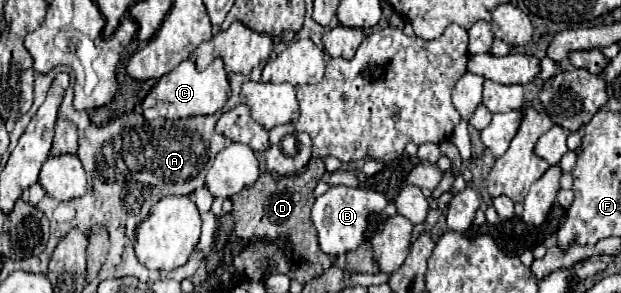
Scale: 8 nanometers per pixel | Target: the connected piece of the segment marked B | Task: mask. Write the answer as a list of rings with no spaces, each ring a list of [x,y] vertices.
[[[332,186],[326,194],[318,196],[312,206],[312,222],[318,232],[320,250],[334,258],[356,250],[366,240],[372,220],[382,214],[386,204],[388,204],[388,200],[380,192],[368,190],[368,188]]]

